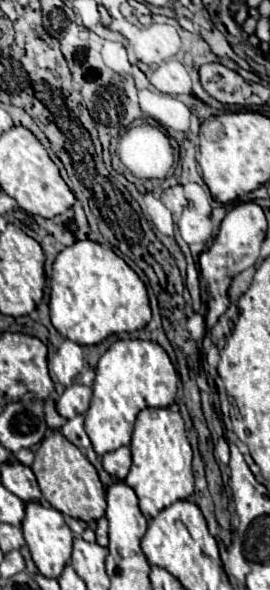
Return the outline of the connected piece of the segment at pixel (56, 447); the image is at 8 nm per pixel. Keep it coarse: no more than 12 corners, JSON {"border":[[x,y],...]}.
{"border":[[60,431],[40,443],[32,471],[60,513],[104,517],[96,469]]}

